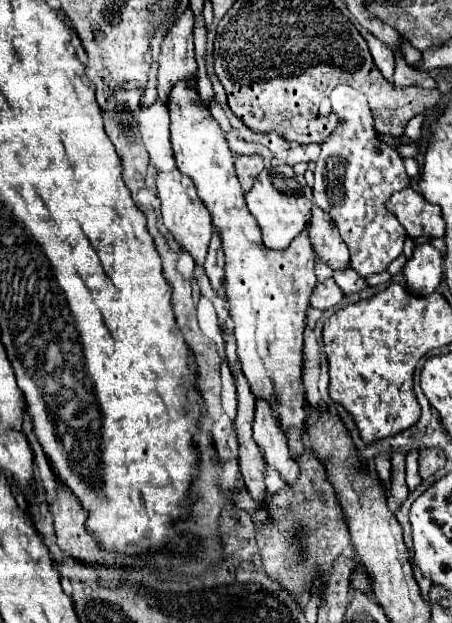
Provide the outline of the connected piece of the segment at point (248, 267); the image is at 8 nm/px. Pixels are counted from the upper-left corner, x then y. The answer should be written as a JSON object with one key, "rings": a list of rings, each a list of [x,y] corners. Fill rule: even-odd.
{"rings":[[[178,80],[168,98],[170,108],[170,142],[176,166],[182,174],[190,176],[198,188],[200,198],[204,200],[206,208],[212,214],[214,228],[220,232],[222,248],[226,256],[226,274],[224,274],[224,294],[228,302],[228,312],[232,318],[232,334],[238,346],[238,360],[242,366],[244,376],[250,382],[254,396],[264,396],[272,402],[276,416],[280,418],[280,426],[286,432],[288,446],[294,452],[294,456],[300,456],[304,450],[304,432],[302,424],[306,418],[306,394],[302,386],[302,342],[304,342],[304,320],[308,310],[310,294],[316,286],[316,274],[314,274],[314,262],[316,254],[312,250],[312,242],[308,238],[308,230],[304,234],[296,236],[292,244],[286,250],[268,250],[260,238],[260,228],[256,226],[256,220],[250,216],[246,202],[244,202],[244,190],[236,178],[234,170],[234,152],[228,146],[228,140],[220,128],[220,124],[212,118],[208,108],[200,102],[200,94],[196,86],[190,86],[188,80]]]}

